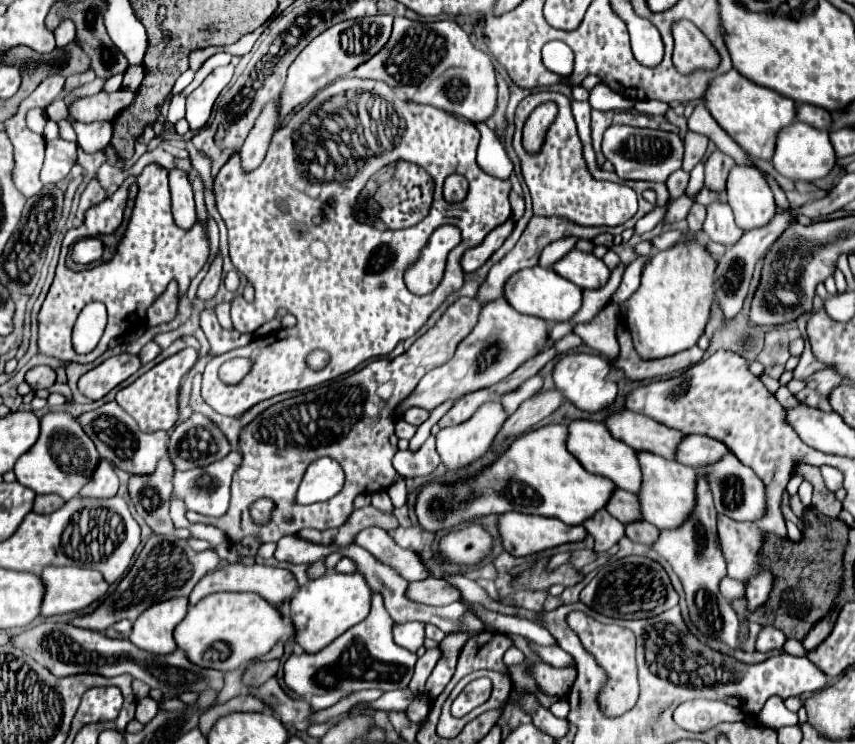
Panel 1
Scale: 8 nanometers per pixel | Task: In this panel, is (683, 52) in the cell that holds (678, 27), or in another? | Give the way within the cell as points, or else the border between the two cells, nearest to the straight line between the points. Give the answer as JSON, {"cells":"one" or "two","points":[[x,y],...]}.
{"cells":"one","points":[[681,40]]}

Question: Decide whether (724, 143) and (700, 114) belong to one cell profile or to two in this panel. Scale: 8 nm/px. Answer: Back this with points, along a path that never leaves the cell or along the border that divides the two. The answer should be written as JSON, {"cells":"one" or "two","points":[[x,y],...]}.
{"cells":"one","points":[[713,129]]}

